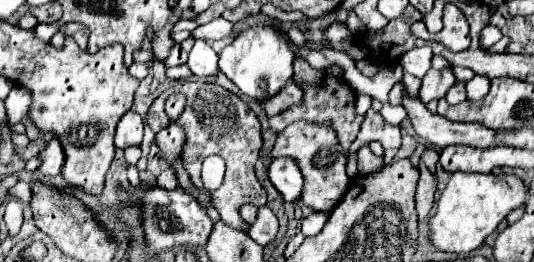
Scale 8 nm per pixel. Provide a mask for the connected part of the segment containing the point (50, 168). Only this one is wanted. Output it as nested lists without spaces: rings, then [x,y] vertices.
[[[52,138],[52,142],[46,146],[46,150],[40,154],[40,158],[42,158],[42,166],[38,170],[40,174],[44,174],[44,176],[60,174],[62,164],[64,164],[64,152],[60,148],[60,142],[56,142]]]

